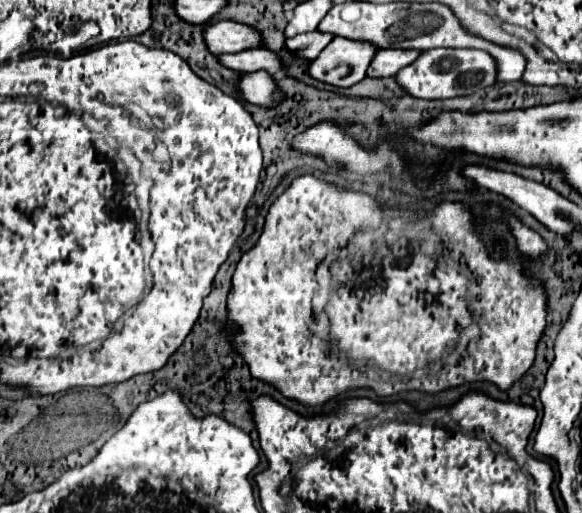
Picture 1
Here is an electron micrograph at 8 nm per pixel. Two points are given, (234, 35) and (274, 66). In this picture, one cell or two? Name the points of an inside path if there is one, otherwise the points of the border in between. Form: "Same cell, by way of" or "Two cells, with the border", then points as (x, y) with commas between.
Two cells, with the border (217, 57), (221, 54), (234, 54), (237, 52), (248, 50), (249, 48), (262, 47)

